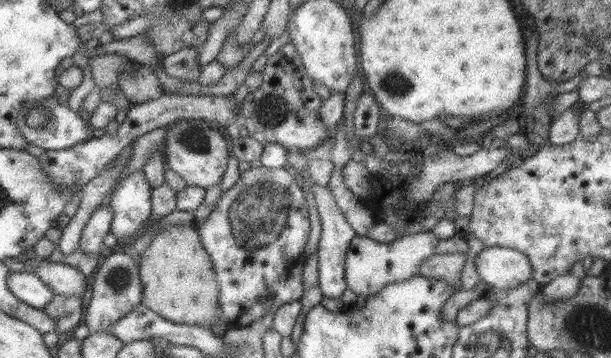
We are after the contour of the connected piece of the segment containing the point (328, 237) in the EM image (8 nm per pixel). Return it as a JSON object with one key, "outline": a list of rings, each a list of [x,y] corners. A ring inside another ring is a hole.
{"outline":[[[308,178],[308,181],[311,182],[310,191],[315,199],[315,206],[318,211],[321,226],[317,249],[318,282],[316,285],[322,293],[322,297],[325,297],[325,299],[337,299],[346,288],[344,280],[345,251],[347,251],[348,243],[355,237],[356,233],[345,221],[344,215],[341,213],[339,207],[337,207],[333,195],[329,192],[328,187],[315,185],[315,183],[312,183],[311,178]]]}

